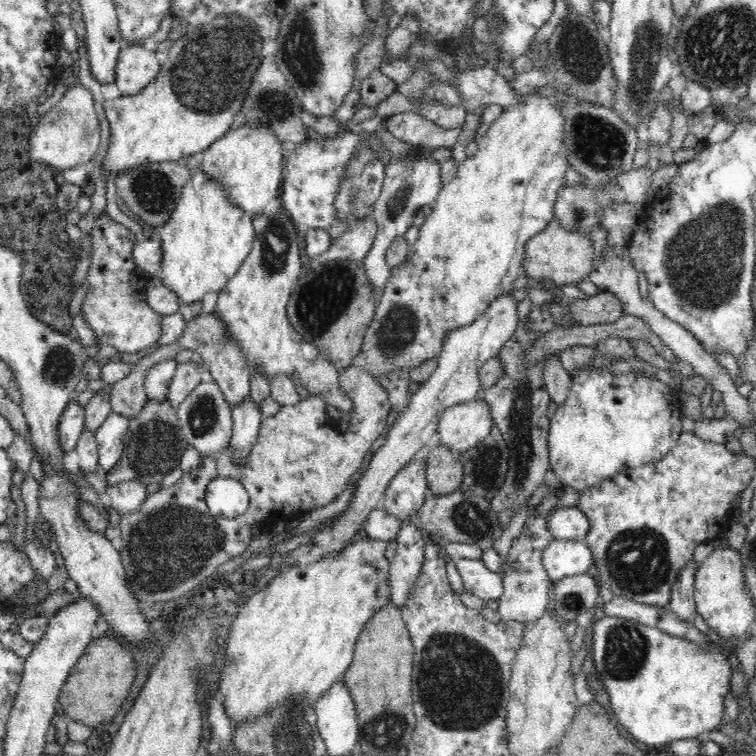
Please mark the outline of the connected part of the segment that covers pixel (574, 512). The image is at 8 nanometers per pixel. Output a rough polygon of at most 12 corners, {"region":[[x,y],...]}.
{"region":[[554,507],[546,523],[556,540],[583,541],[590,521],[578,507]]}

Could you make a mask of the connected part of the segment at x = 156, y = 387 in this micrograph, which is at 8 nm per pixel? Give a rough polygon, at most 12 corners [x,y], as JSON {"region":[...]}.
{"region":[[178,362],[154,364],[143,385],[148,401],[167,402]]}

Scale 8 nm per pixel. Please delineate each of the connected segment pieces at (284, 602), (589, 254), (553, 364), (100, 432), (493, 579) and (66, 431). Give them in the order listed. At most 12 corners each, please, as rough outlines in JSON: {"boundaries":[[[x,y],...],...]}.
{"boundaries":[[[384,540],[271,579],[238,610],[236,724],[343,682],[391,602]],[[554,218],[526,245],[530,285],[578,284],[594,262],[590,235]],[[559,355],[544,359],[544,383],[556,405],[564,405],[571,374]],[[113,411],[97,429],[99,466],[122,459],[128,418]],[[454,560],[462,588],[485,602],[499,602],[503,575],[484,561]],[[70,402],[59,421],[64,452],[76,449],[86,408]]]}

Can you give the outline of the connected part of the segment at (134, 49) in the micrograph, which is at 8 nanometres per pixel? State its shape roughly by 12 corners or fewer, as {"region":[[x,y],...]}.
{"region":[[149,43],[122,49],[116,84],[138,94],[161,69]]}

